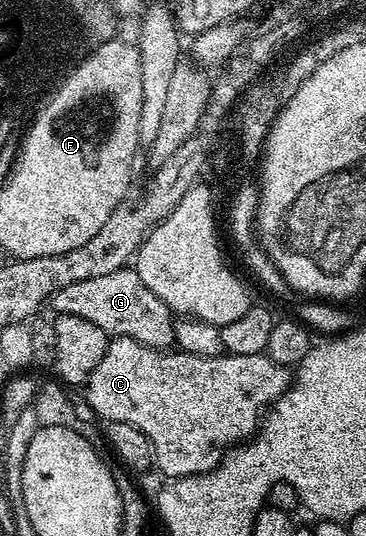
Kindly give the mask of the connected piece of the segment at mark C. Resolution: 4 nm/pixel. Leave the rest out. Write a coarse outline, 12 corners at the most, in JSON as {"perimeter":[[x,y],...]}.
{"perimeter":[[108,340],[83,391],[146,433],[155,470],[205,475],[293,372]]}

